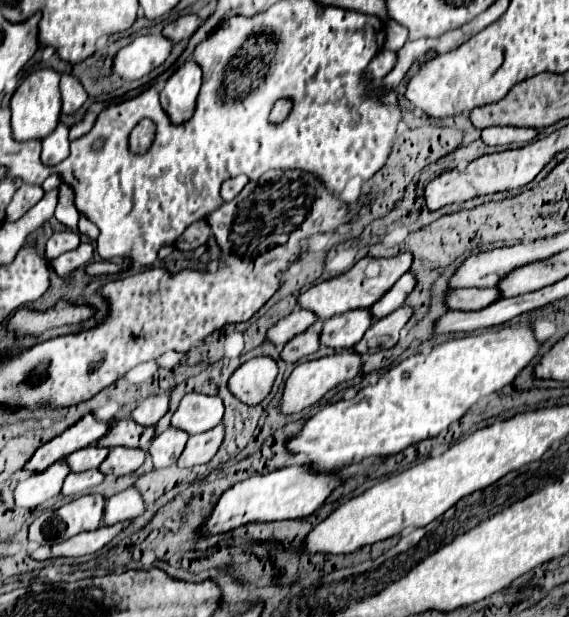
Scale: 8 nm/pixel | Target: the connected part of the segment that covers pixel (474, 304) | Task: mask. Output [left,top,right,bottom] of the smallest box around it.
[444,288,498,310]

